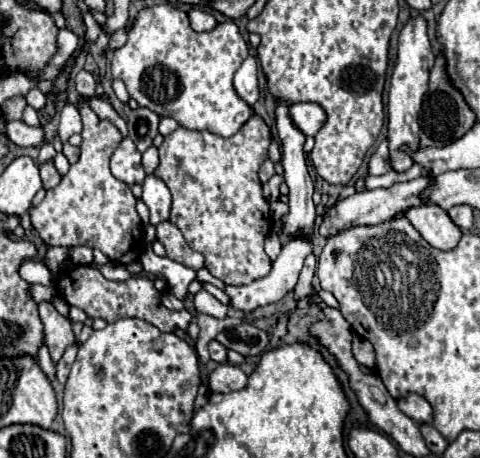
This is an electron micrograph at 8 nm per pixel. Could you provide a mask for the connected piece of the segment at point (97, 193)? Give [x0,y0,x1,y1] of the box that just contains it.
[31,98,143,264]

